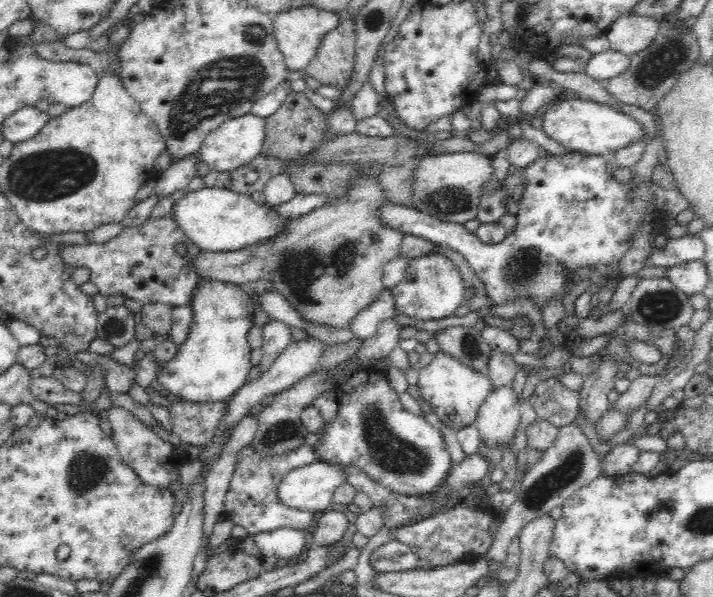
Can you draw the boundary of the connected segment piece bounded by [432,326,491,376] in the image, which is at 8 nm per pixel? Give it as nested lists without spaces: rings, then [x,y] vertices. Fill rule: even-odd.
[[[454,326],[432,334],[442,353],[450,354],[465,366],[488,375],[491,347],[482,339],[480,327]]]

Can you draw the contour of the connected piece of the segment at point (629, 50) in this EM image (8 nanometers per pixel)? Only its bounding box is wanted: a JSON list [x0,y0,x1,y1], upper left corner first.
[605,15,658,57]

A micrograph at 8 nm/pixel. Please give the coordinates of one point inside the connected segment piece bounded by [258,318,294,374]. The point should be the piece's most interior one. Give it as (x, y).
(277, 336)

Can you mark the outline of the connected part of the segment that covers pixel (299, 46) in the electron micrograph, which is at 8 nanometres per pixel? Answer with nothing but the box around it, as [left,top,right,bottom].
[273,6,339,71]

